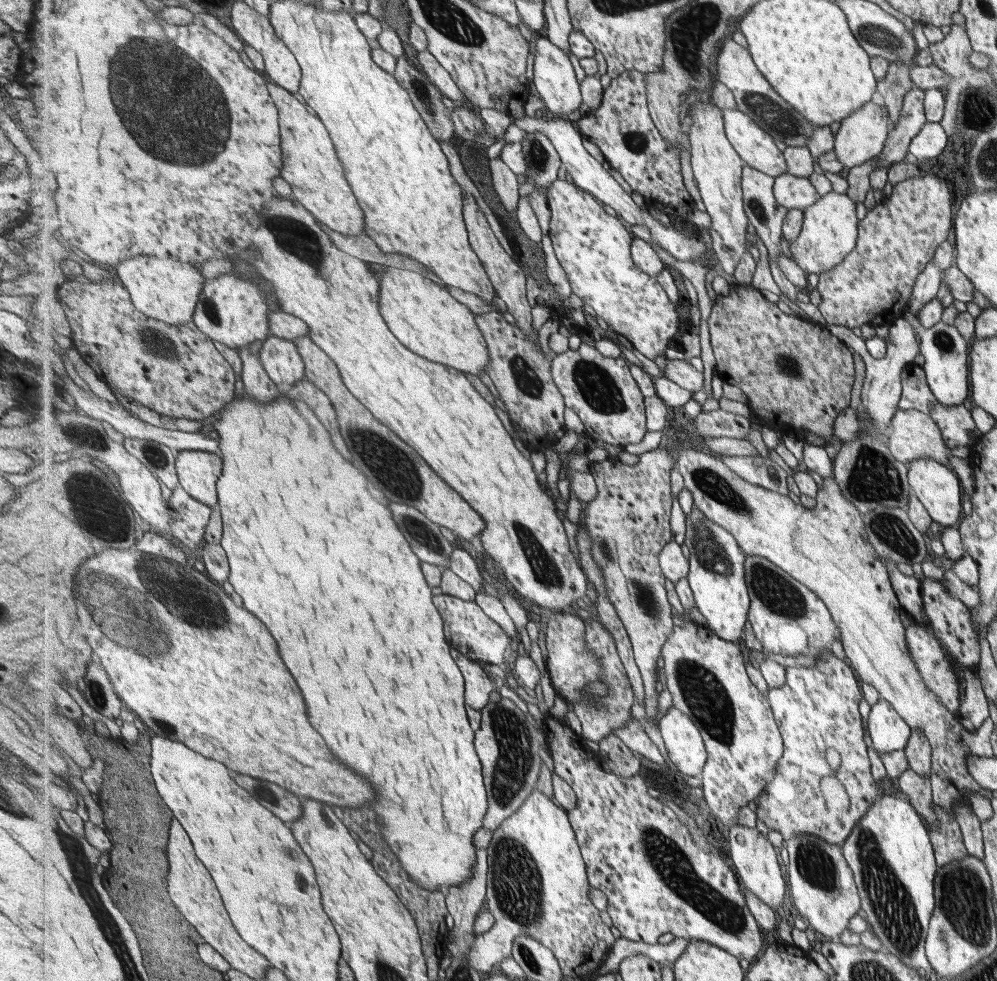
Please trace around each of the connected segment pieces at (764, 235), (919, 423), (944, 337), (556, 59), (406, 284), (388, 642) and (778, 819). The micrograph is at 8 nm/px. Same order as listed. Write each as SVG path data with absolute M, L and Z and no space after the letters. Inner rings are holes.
M749 165L744 166L744 178L742 178L742 185L744 186L744 199L746 202L746 211L750 218L751 226L753 230L762 239L768 249L769 254L769 266L771 268L771 274L776 284L779 286L781 292L789 298L789 300L795 302L798 298L798 293L801 291L795 284L793 284L780 269L780 256L782 255L783 248L781 242L784 237L784 222L786 216L790 213L790 209L783 206L774 193L774 186L776 186L776 178L761 172L755 168L751 168Z
M897 408L897 412L890 420L883 438L886 440L886 445L893 458L902 464L930 458L945 467L949 467L949 448L942 439L938 426L927 414L917 410Z
M907 310L902 311L902 319L911 324L915 330L917 342L919 344L919 354L924 362L921 370L925 374L925 380L929 392L941 406L959 406L967 398L967 342L959 336L959 331L955 326L944 322L936 322L930 328L923 328L917 317Z
M540 37L536 40L534 65L533 65L533 83L536 91L539 92L546 108L555 113L556 116L567 119L567 116L575 110L580 110L584 104L584 96L581 90L581 83L575 68L571 64L571 58L567 53L556 44L553 44L547 37Z
M386 267L384 274L378 276L381 283L380 305L387 326L404 346L415 354L441 363L463 373L481 376L491 363L489 346L483 331L477 326L476 314L465 304L459 302L444 285L437 284L417 269Z
M244 393L219 412L220 419L212 428L218 432L224 460L223 474L219 477L217 486L224 522L221 545L228 554L231 567L228 582L235 586L235 590L239 590L239 596L243 598L247 610L257 614L257 618L261 618L269 626L269 630L273 630L273 636L281 642L281 656L289 670L293 670L293 676L297 678L305 700L309 702L309 718L313 718L313 726L317 726L317 730L325 734L331 750L337 754L337 758L341 758L341 762L353 766L353 770L357 770L359 774L365 774L365 778L369 778L377 786L377 790L383 792L379 802L375 804L375 810L383 824L385 838L405 866L403 870L411 876L415 884L430 891L439 890L443 885L452 887L467 882L473 876L471 870L475 866L473 862L477 860L477 848L473 842L475 834L484 827L489 808L488 795L483 782L483 766L473 744L475 730L471 728L465 710L466 680L456 658L453 658L453 646L448 641L445 621L434 602L435 596L431 595L432 586L429 586L424 575L422 560L415 554L391 510L387 508L387 496L379 488L375 488L375 484L371 484L369 478L357 466L353 466L347 458L341 456L335 444L331 444L333 438L329 430L315 416L309 404L285 398L282 393L275 402L261 404Z
M829 648L816 658L814 667L788 667L786 685L771 688L767 694L785 741L785 752L774 779L759 798L756 811L764 830L776 830L782 835L784 842L797 835L817 835L833 845L843 846L857 823L883 795L877 780L871 774L871 758L865 742L866 731L863 730L863 719L859 712L859 702L863 700L861 680L849 661L832 655ZM829 748L840 754L840 767L836 770L827 762Z

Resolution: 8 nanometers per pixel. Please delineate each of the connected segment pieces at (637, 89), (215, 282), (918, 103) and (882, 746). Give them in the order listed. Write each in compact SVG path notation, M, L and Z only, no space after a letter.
M626 70L619 78L612 79L604 90L601 106L582 116L577 124L579 132L598 146L605 160L645 198L646 204L665 212L682 234L695 235L699 229L687 219L695 209L695 200L683 182L679 149L661 135L654 121L648 102L646 74Z
M235 272L225 273L205 281L194 315L194 323L209 336L209 339L239 351L255 340L267 340L270 334L271 312L267 296L255 280L243 278Z
M912 90L905 94L899 120L888 130L884 152L876 158L876 169L887 168L893 163L904 161L909 141L925 126L924 91Z
M883 698L871 706L868 717L868 734L878 754L903 750L910 728Z

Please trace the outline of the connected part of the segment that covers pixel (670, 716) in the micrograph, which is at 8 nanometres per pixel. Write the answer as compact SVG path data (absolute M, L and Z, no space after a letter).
M670 706L657 723L667 756L682 774L701 776L708 762L708 746L693 719Z

